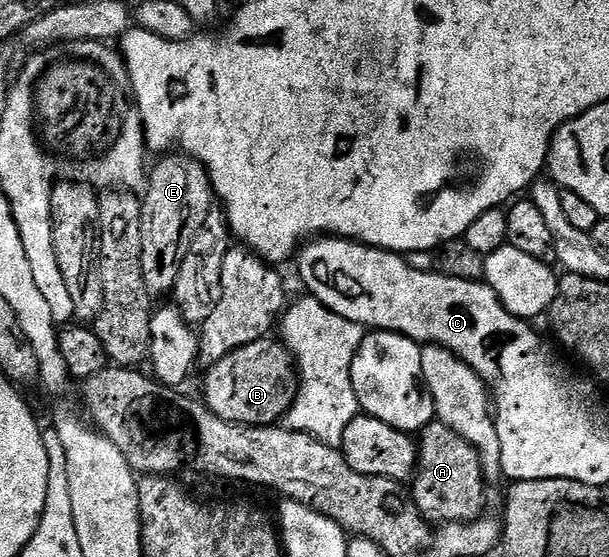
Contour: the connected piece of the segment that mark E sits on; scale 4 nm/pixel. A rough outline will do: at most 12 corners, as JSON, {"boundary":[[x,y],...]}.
{"boundary":[[164,154],[140,206],[142,278],[160,298],[206,214],[212,180]]}

